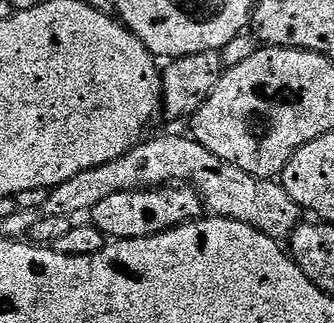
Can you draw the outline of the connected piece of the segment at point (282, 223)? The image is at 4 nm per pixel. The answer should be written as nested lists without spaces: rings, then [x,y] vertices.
[[[188,134],[156,136],[153,140],[145,138],[122,154],[122,158],[114,158],[114,162],[106,162],[82,174],[74,174],[74,178],[66,178],[66,182],[47,193],[42,212],[48,216],[88,214],[94,206],[98,206],[98,202],[102,202],[102,198],[110,198],[110,194],[172,186],[177,182],[195,188],[203,207],[211,215],[254,226],[254,230],[266,234],[271,240],[283,241],[291,237],[292,231],[302,223],[302,210],[294,198],[286,194],[283,183],[275,179],[259,180],[238,170],[238,166],[230,166],[230,162],[222,162],[222,158],[210,154],[206,146]]]

